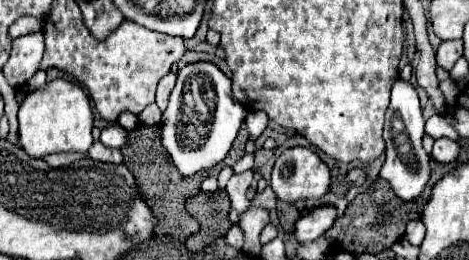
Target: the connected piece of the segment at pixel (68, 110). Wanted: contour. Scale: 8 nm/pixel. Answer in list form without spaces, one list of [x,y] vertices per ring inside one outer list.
[[[63,78],[29,92],[19,104],[19,146],[33,158],[43,158],[55,152],[87,152],[93,144],[91,128],[93,112],[87,94],[79,84]]]

